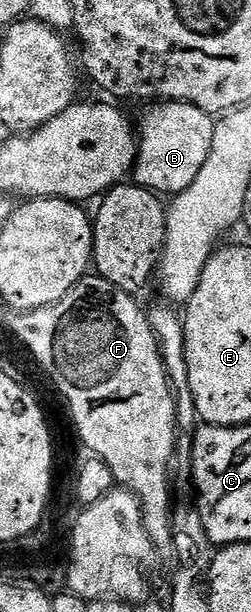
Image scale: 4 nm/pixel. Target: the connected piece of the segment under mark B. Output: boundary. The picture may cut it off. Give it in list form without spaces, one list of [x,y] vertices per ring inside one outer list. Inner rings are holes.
[[[160,100],[137,125],[137,152],[133,170],[134,184],[160,195],[174,195],[185,191],[205,167],[209,147],[213,147],[215,121],[212,114],[187,101]]]

